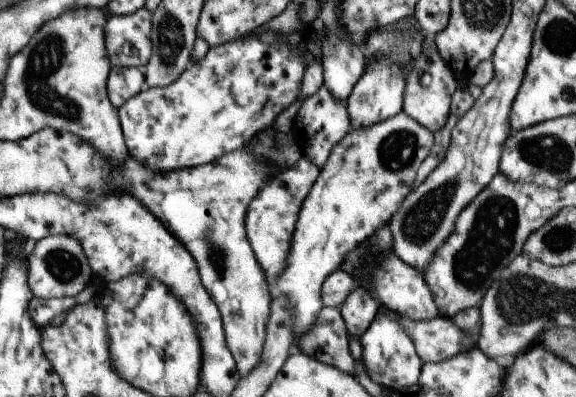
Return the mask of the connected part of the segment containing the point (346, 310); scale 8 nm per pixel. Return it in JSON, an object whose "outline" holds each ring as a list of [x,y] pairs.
{"outline":[[[355,285],[345,301],[338,307],[346,331],[350,335],[347,348],[351,357],[356,361],[360,360],[362,356],[359,338],[367,331],[367,327],[370,327],[371,321],[375,319],[378,306],[379,303],[369,295],[367,290]]]}

